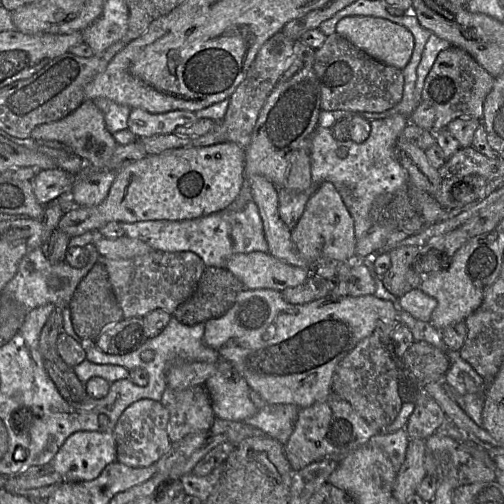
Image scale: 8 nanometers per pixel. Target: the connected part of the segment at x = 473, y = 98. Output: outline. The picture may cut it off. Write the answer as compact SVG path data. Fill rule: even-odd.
M452 46L441 51L425 79L421 94L421 100L430 103L435 110L433 130L446 128L449 122L459 117L477 118L482 123L484 102L494 80L495 77L467 51Z

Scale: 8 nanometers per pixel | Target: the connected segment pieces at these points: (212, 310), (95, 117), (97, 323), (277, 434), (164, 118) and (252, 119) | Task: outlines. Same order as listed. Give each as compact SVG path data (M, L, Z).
M206 267L193 295L172 314L185 325L204 323L226 313L235 303L238 294L245 289L243 283L223 267Z
M85 100L72 113L55 122L37 126L31 134L37 141L56 140L85 161L85 167L93 170L107 170L118 144L105 126L104 114L93 100Z
M100 261L79 282L68 304L68 310L75 332L82 341L91 344L108 327L123 319L123 312L110 285L108 273Z
M294 404L267 405L245 423L282 442L291 435L299 410Z
M133 108L128 117L128 128L137 138L172 134L177 127L190 126L199 119L194 112L175 110L152 114L141 108Z
M282 31L275 33L262 45L246 78L229 98L226 114L221 121L227 130L226 142L236 143L244 150L248 148L259 113L268 95L290 66L294 57L294 46L295 41L285 36Z

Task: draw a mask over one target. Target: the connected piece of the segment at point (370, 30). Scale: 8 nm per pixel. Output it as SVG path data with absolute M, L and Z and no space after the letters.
M344 17L337 23L336 32L374 59L401 70L410 61L414 48L414 37L407 28L380 17Z

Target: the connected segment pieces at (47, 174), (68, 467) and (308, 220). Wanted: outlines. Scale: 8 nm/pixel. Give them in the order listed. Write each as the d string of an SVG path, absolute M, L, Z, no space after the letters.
M59 167L38 171L32 180L37 200L48 205L60 195L70 193L75 177L76 175Z
M79 431L71 435L57 452L50 465L61 476L63 483L95 480L107 465L116 461L114 433Z
M324 182L316 187L300 220L292 229L291 239L299 255L307 262L353 262L355 260L357 239L354 221L333 183Z

